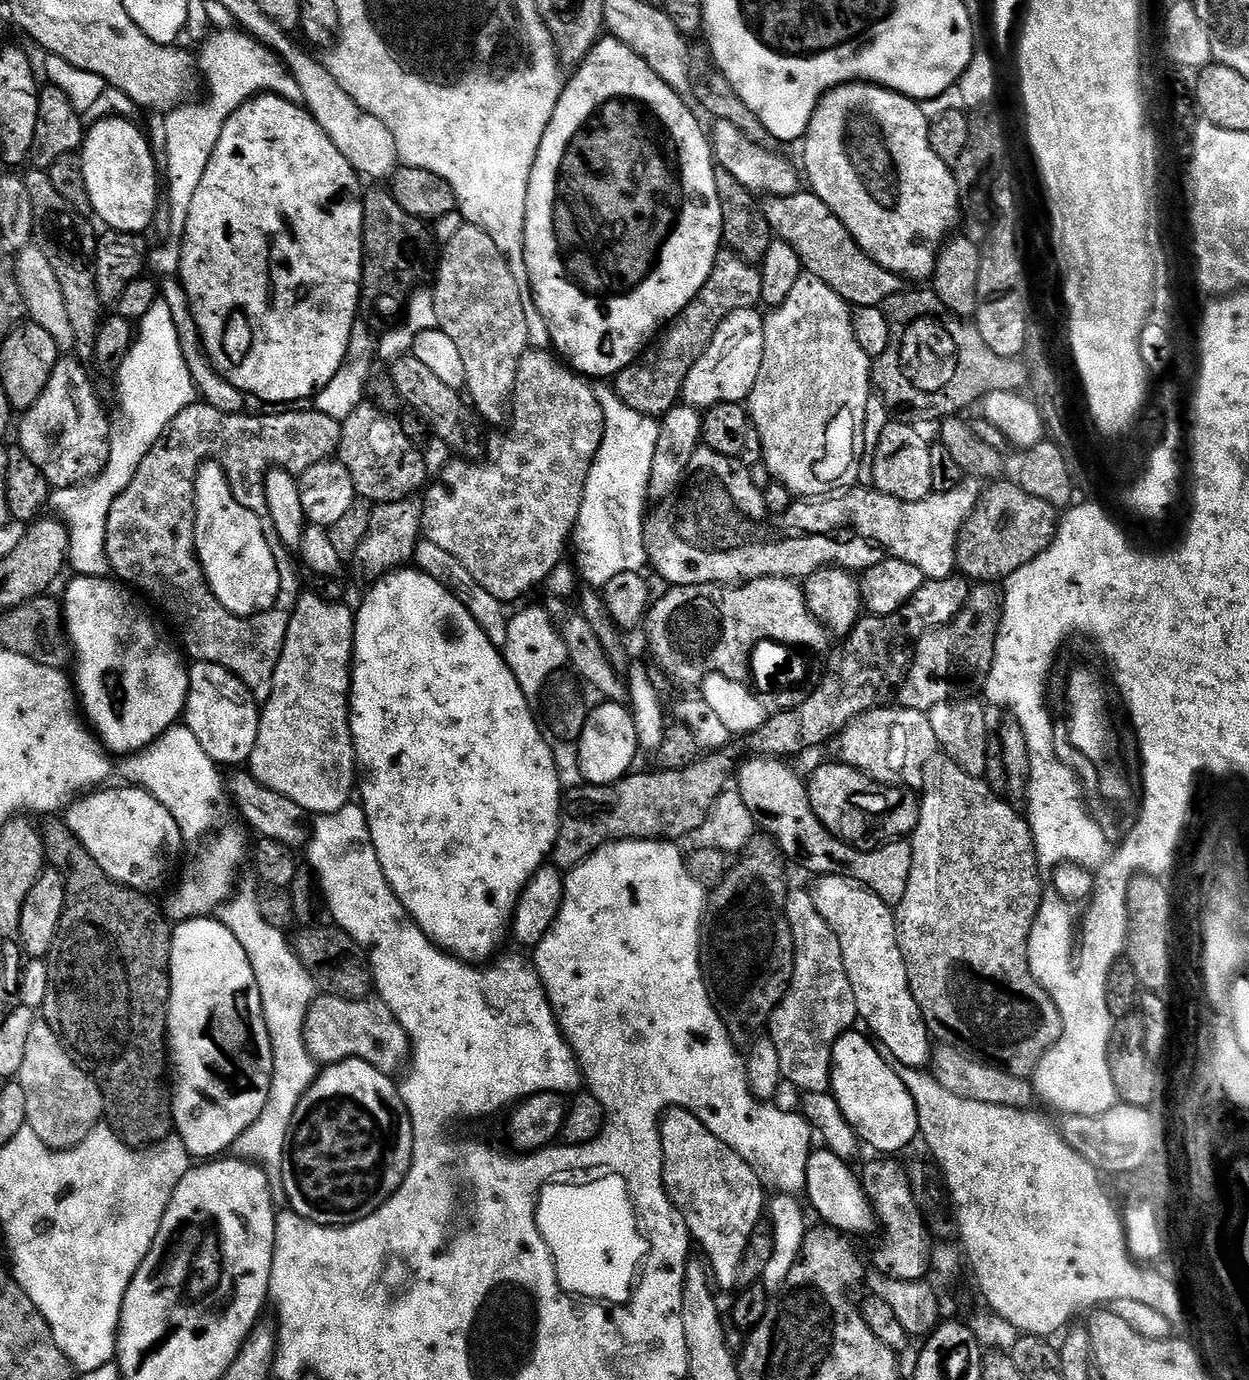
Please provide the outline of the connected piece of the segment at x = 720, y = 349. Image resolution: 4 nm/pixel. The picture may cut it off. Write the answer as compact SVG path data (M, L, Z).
M743 308L730 314L718 326L710 346L698 358L684 383L682 400L685 405L699 410L713 408L716 404L739 404L752 393L758 370L762 370L764 353L764 321L756 308Z

